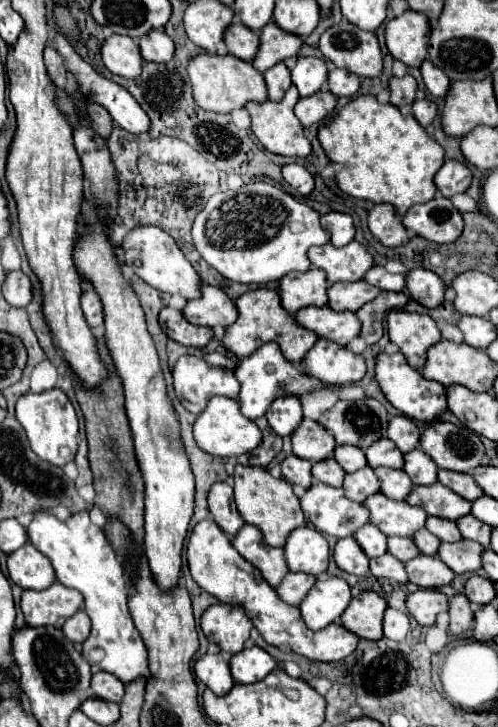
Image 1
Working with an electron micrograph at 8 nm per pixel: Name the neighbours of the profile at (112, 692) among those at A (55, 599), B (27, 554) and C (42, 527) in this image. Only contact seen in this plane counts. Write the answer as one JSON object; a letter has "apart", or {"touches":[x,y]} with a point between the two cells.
{"A":"apart","B":"apart","C":{"touches":[115,675]}}

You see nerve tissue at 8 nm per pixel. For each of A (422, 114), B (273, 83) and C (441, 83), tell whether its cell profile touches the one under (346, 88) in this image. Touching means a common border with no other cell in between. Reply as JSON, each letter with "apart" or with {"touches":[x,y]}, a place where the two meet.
{"A":"apart","B":"apart","C":"apart"}

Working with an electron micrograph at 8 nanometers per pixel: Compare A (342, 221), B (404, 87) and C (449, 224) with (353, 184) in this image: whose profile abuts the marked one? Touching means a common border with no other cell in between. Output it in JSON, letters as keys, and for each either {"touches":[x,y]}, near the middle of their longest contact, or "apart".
{"A":"apart","B":{"touches":[394,105]},"C":{"touches":[419,203]}}

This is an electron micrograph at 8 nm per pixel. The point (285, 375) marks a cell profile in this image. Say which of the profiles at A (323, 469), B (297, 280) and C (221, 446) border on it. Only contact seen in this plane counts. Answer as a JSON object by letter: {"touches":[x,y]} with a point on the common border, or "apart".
{"A":"apart","B":"apart","C":{"touches":[241,412]}}

